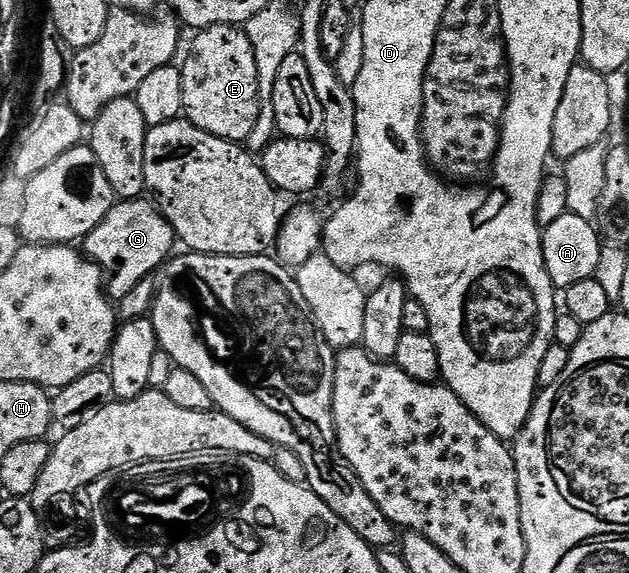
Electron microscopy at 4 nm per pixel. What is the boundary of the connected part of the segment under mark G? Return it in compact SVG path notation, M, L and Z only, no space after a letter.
M150 199L119 200L112 204L109 214L82 241L81 248L88 260L94 260L103 270L105 287L112 301L119 301L146 276L158 273L172 255L171 243L177 237L171 223L159 215Z

